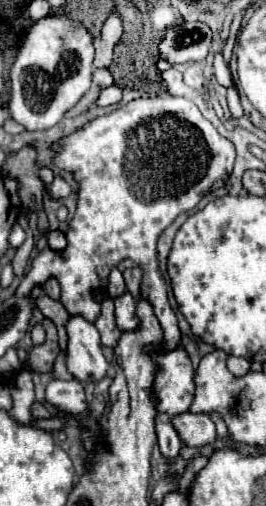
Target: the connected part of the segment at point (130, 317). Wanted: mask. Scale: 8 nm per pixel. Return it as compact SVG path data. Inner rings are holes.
M129 292L116 299L116 323L120 331L136 331L140 327L140 319L135 313L136 304L137 301Z

